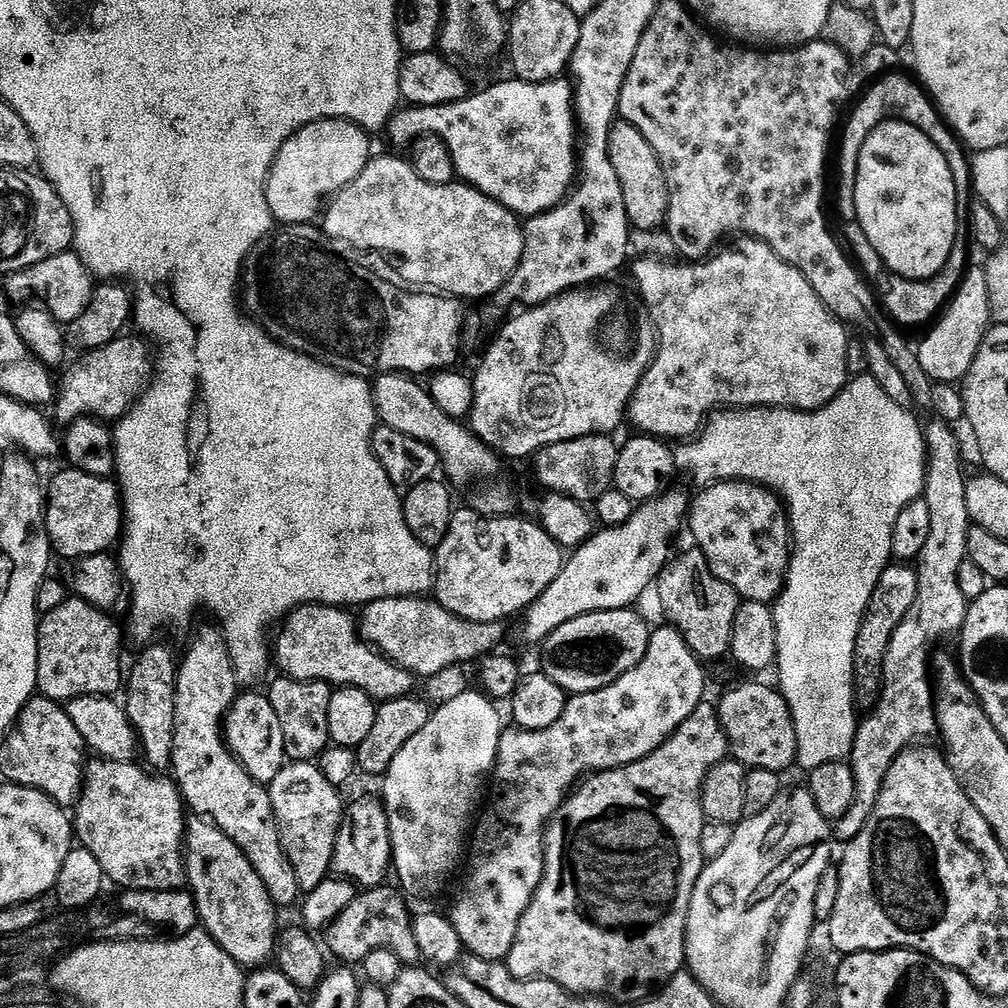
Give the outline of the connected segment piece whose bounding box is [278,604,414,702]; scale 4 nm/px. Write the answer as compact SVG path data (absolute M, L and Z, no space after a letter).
M310 604L297 608L291 613L286 620L288 629L285 630L284 637L280 640L280 656L278 652L279 663L280 660L284 663L283 671L293 680L310 680L321 684L357 688L380 702L407 697L414 683L412 673L405 668L398 667L387 656L377 651L373 645L365 642L358 631L357 621L355 619L352 621L344 612L347 611L336 606Z

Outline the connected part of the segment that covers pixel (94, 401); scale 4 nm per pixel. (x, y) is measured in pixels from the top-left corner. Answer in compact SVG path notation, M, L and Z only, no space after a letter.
M125 334L104 348L81 355L80 361L63 373L64 381L59 381L54 397L57 425L67 426L76 420L89 418L100 422L118 422L132 409L153 375L154 360L149 345L143 339L131 335Z

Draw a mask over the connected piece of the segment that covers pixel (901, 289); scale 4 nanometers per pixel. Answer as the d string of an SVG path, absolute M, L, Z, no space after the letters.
M859 224L847 225L846 231L848 231L849 244L847 247L850 249L855 263L862 269L863 275L870 281L883 311L897 325L903 326L905 329L916 328L919 324L927 325L929 322L935 321L943 313L952 297L956 295L966 275L966 264L963 264L959 258L953 258L934 278L908 280L905 276L894 274L884 265L882 258L874 250L874 246L870 246L870 238L866 238L866 234Z

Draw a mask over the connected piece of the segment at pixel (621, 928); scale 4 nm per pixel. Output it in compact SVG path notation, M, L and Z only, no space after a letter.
M702 702L697 706L696 713L661 748L654 750L646 758L629 764L627 768L613 768L593 775L579 785L578 791L566 804L566 813L568 812L572 829L568 832L568 861L564 864L560 885L557 886L556 892L541 891L532 901L532 907L516 935L516 944L512 947L512 953L506 961L519 980L529 978L549 980L581 998L621 996L626 1003L632 1004L635 1000L643 1002L649 999L648 988L654 987L655 984L667 985L673 976L677 976L682 971L686 964L684 943L688 937L688 911L692 905L694 890L698 886L700 875L706 867L702 854L702 832L706 817L700 791L704 789L704 780L710 769L716 764L721 764L729 752L728 735L720 725L719 711L713 705L711 708L708 702Z

